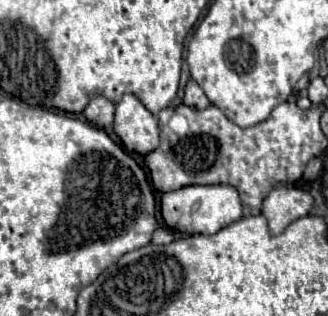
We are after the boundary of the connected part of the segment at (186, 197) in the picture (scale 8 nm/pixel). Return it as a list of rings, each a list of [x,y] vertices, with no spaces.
[[[189,185],[161,195],[161,215],[169,229],[179,233],[213,235],[243,217],[239,193],[229,185]]]

